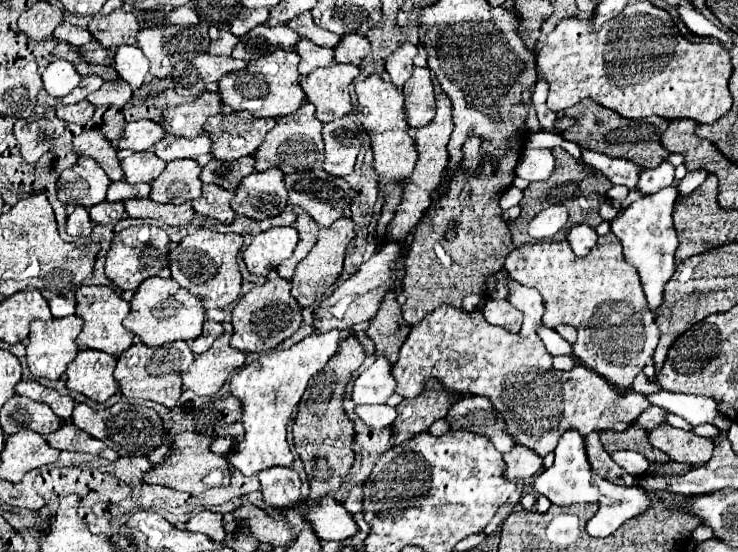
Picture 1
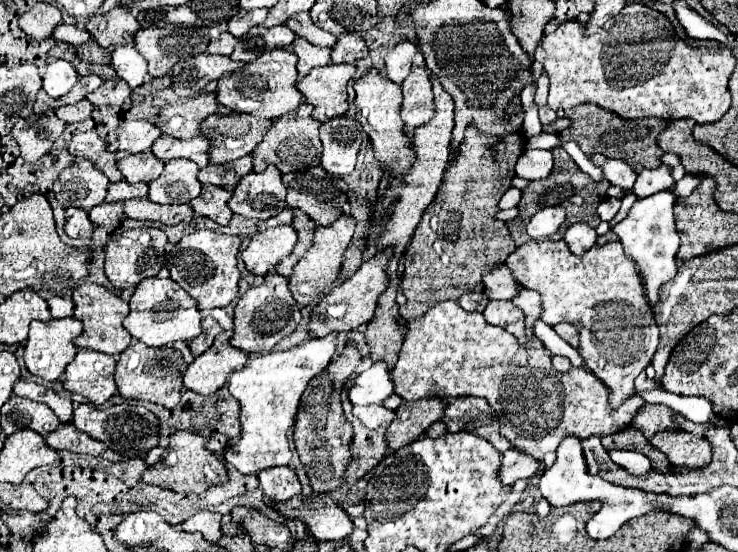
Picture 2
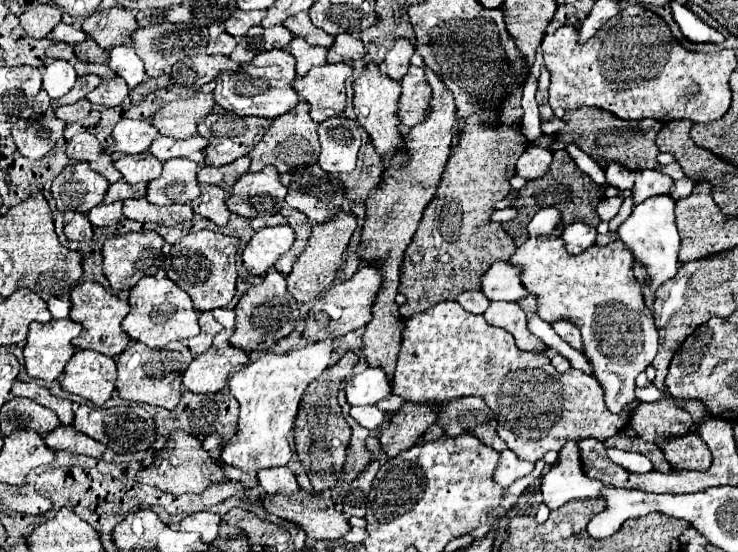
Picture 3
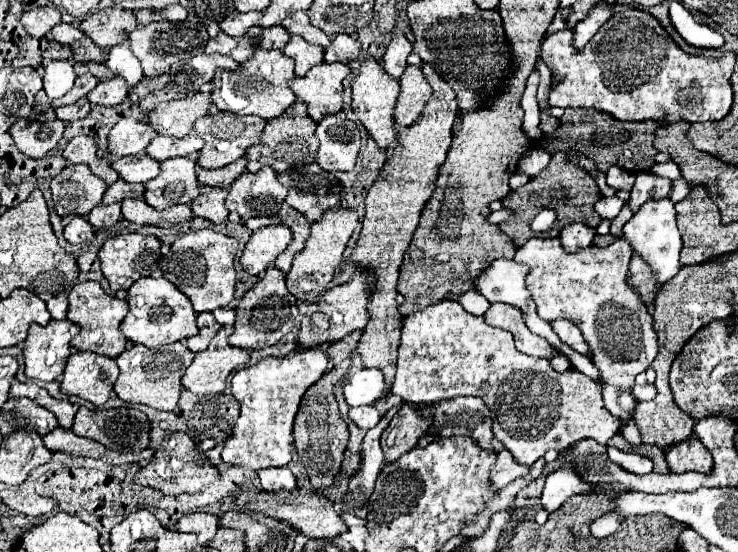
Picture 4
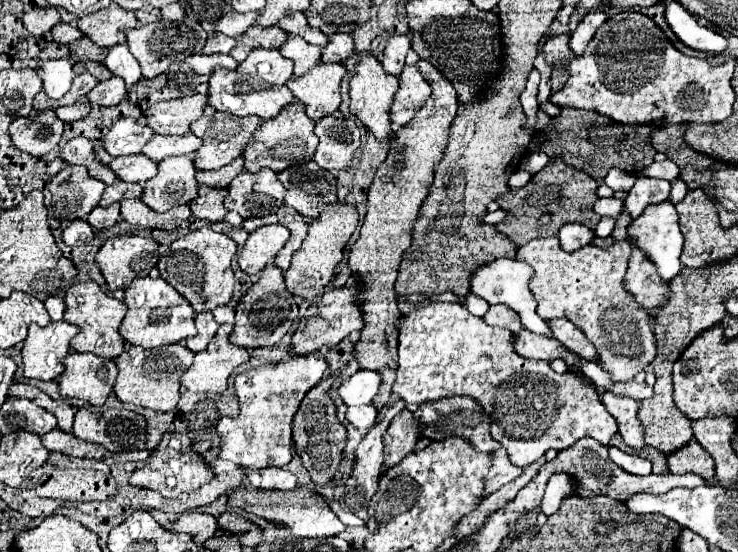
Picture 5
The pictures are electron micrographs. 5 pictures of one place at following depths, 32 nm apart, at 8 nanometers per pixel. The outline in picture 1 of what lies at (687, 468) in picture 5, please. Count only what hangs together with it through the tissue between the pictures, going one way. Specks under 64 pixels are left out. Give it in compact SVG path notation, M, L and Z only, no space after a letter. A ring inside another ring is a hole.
M672 426L656 428L656 432L652 432L652 436L650 436L650 442L658 450L666 452L672 462L688 464L694 468L706 464L712 456L712 440L710 438L702 438L692 432L672 428Z

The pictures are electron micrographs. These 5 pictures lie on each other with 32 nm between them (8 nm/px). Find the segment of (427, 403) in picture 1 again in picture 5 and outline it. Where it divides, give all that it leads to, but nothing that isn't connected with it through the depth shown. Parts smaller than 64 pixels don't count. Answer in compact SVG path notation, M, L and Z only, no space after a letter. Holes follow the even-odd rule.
M406 408L404 412L398 412L388 428L388 436L384 436L384 454L386 460L382 464L384 470L396 466L402 462L406 454L414 450L414 444L418 442L416 436L416 424L412 424L412 412Z

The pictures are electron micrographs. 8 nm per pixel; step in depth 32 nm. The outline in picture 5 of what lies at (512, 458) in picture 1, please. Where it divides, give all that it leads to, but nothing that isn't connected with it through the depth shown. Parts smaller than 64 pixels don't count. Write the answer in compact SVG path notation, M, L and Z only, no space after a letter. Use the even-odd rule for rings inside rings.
M498 448L492 452L492 466L488 476L484 478L484 496L500 490L504 484L508 484L510 480L514 480L516 476L522 474L522 468L512 466L508 460L508 454L504 452L504 448Z

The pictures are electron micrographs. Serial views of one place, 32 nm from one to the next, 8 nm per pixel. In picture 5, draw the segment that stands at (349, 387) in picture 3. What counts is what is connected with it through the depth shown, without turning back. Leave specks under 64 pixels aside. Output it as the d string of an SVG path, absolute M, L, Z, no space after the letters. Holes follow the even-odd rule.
M358 370L350 378L338 384L338 394L346 406L352 404L372 404L380 388L380 374L372 370Z

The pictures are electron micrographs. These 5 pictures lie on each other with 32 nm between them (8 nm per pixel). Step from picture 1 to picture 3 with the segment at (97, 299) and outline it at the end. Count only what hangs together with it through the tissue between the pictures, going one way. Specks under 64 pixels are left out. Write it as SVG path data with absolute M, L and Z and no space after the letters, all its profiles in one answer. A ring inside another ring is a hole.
M82 282L82 284L72 288L70 302L72 302L70 318L74 322L82 324L80 336L72 340L74 348L94 350L94 352L100 352L100 354L106 354L106 356L118 356L126 350L130 338L122 332L120 324L122 324L124 316L130 312L130 306L124 300L120 300L118 296L108 294L98 282Z

